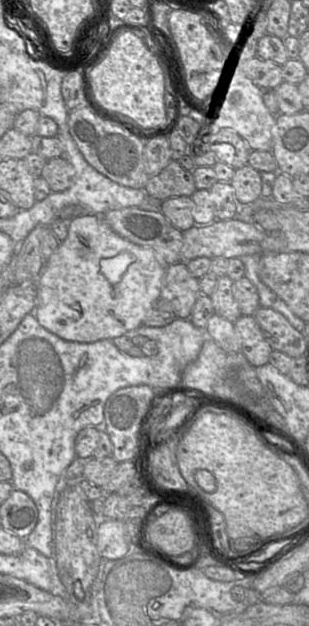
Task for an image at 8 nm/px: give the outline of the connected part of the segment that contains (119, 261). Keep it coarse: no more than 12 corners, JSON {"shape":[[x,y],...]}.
{"shape":[[102,215],[69,219],[34,315],[64,340],[144,325],[166,267]]}

